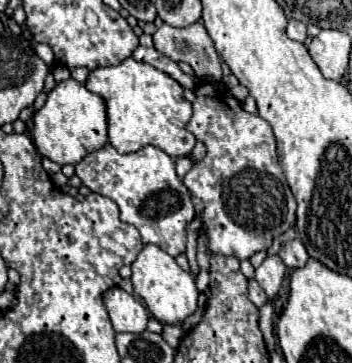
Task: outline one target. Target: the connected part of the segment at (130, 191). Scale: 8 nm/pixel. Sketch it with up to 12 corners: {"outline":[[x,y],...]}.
{"outline":[[145,146],[89,152],[75,174],[143,244],[185,252],[195,206],[175,162]]}

